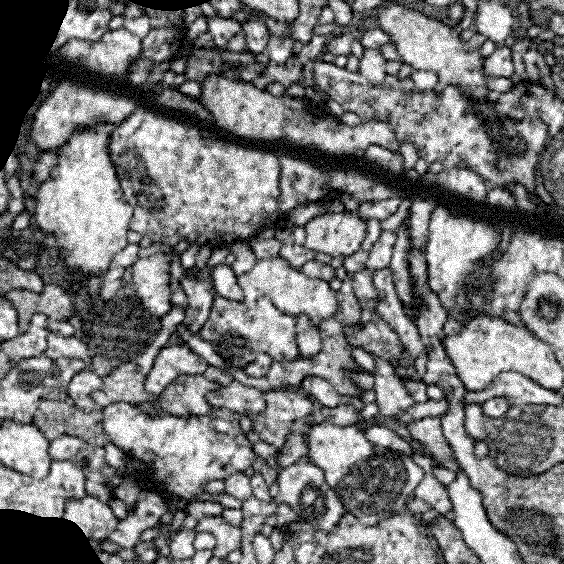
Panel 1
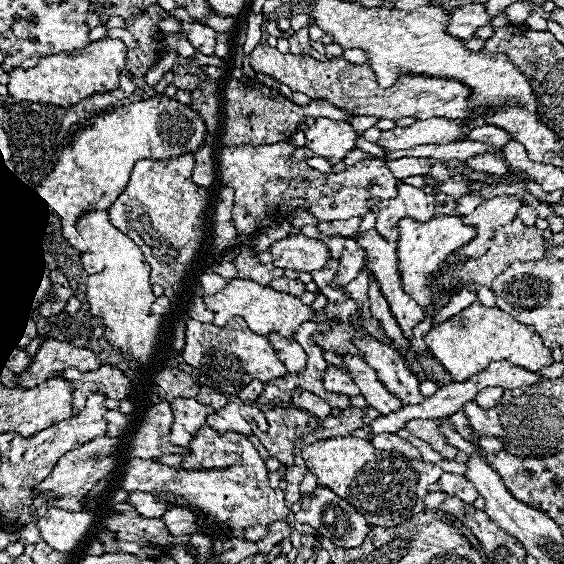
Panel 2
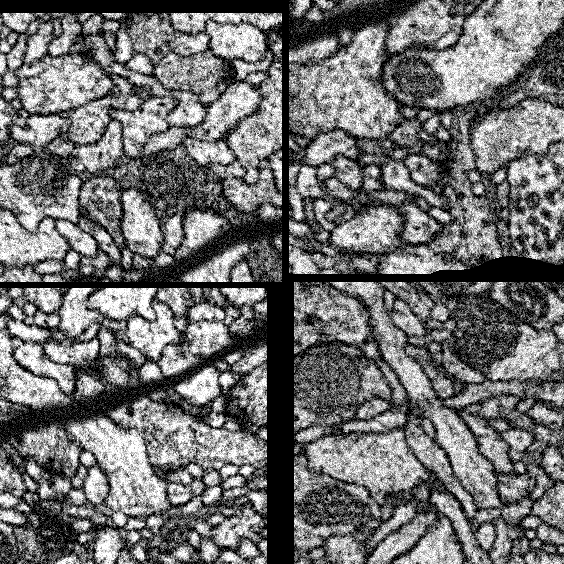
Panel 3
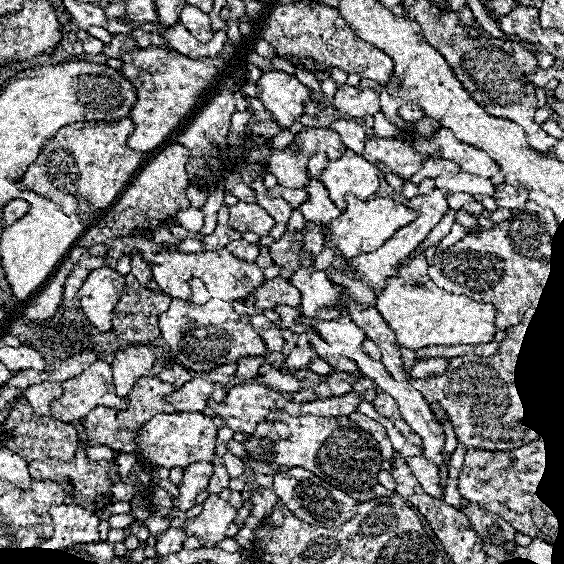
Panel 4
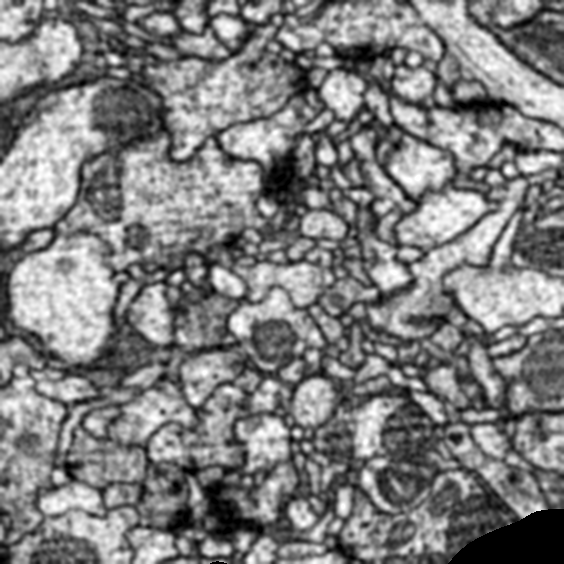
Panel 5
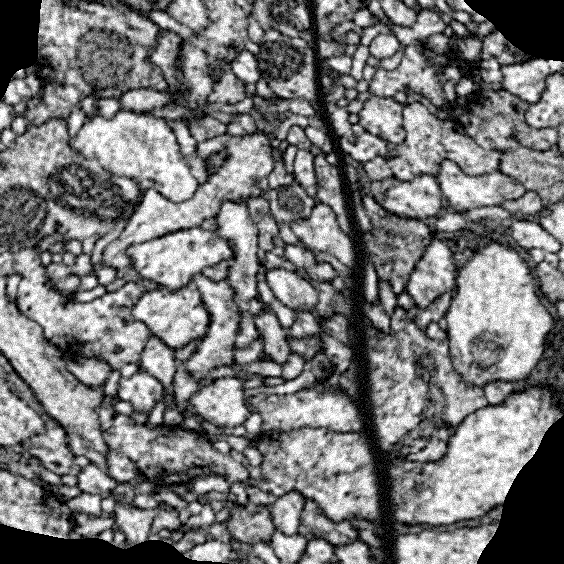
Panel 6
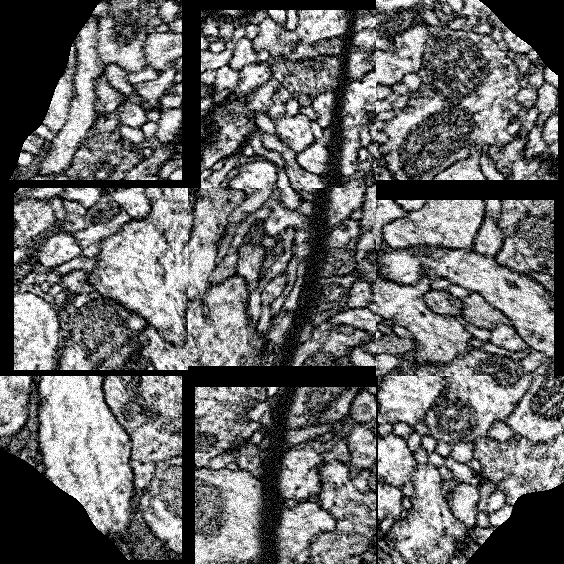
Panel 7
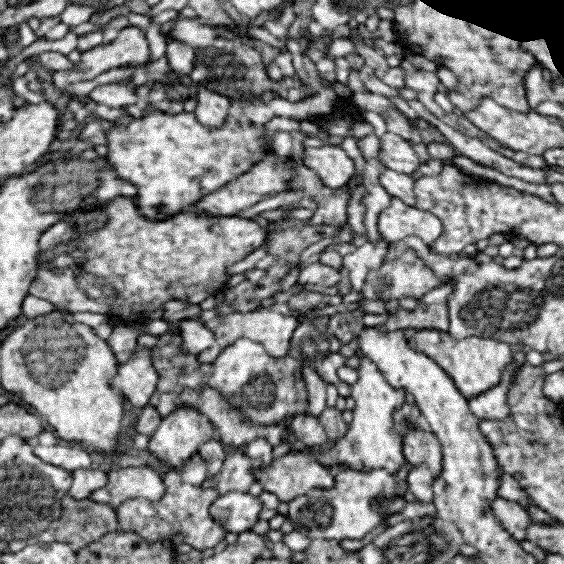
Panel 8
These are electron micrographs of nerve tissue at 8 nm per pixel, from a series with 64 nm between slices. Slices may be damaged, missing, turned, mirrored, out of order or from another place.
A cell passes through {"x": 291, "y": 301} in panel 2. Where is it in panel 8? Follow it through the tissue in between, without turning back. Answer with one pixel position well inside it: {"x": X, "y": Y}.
{"x": 276, "y": 331}

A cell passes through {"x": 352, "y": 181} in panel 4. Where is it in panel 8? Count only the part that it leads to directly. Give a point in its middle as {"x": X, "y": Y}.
{"x": 403, "y": 220}

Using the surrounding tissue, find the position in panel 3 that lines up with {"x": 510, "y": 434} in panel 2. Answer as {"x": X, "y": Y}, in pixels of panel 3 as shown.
{"x": 352, "y": 369}

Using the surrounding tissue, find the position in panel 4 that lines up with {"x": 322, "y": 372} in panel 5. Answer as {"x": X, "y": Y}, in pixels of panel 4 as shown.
{"x": 258, "y": 380}

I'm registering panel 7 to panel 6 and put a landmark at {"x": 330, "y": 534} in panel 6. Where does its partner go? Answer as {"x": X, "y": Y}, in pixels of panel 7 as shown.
{"x": 92, "y": 231}

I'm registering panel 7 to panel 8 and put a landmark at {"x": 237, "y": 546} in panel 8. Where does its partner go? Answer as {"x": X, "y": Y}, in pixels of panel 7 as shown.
{"x": 418, "y": 491}

